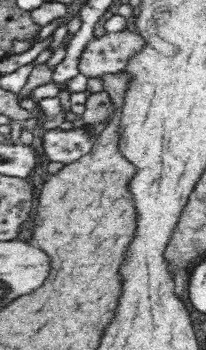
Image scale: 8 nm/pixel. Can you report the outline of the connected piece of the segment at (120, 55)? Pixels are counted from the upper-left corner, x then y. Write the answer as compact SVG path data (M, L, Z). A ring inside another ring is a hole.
M123 30L94 37L79 57L79 72L87 78L123 72L132 55L140 52L145 44L147 43L144 43L136 30Z

